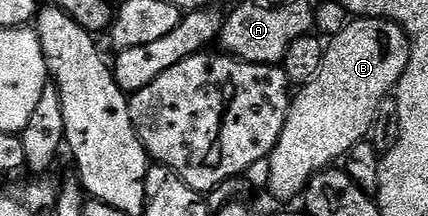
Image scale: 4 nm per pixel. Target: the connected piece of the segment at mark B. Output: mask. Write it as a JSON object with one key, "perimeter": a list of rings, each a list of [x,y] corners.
{"perimeter":[[[357,16],[340,32],[328,39],[319,72],[301,90],[292,95],[289,115],[283,124],[283,132],[267,159],[269,166],[269,190],[277,198],[293,198],[302,193],[309,179],[320,170],[330,169],[336,160],[344,159],[355,144],[370,137],[375,112],[379,104],[396,91],[397,82],[409,67],[409,38],[400,26],[385,18]]]}

